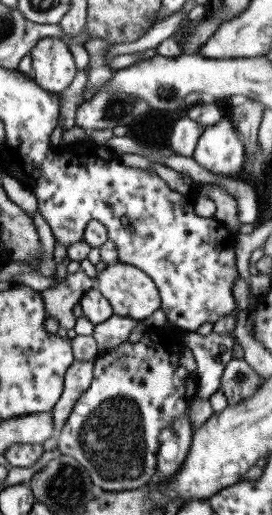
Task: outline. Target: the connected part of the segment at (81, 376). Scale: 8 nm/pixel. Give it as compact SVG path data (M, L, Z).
M73 361L65 371L62 393L53 408L50 410L53 419L53 436L59 436L61 425L69 416L75 401L87 390L92 379L93 364L91 361Z

